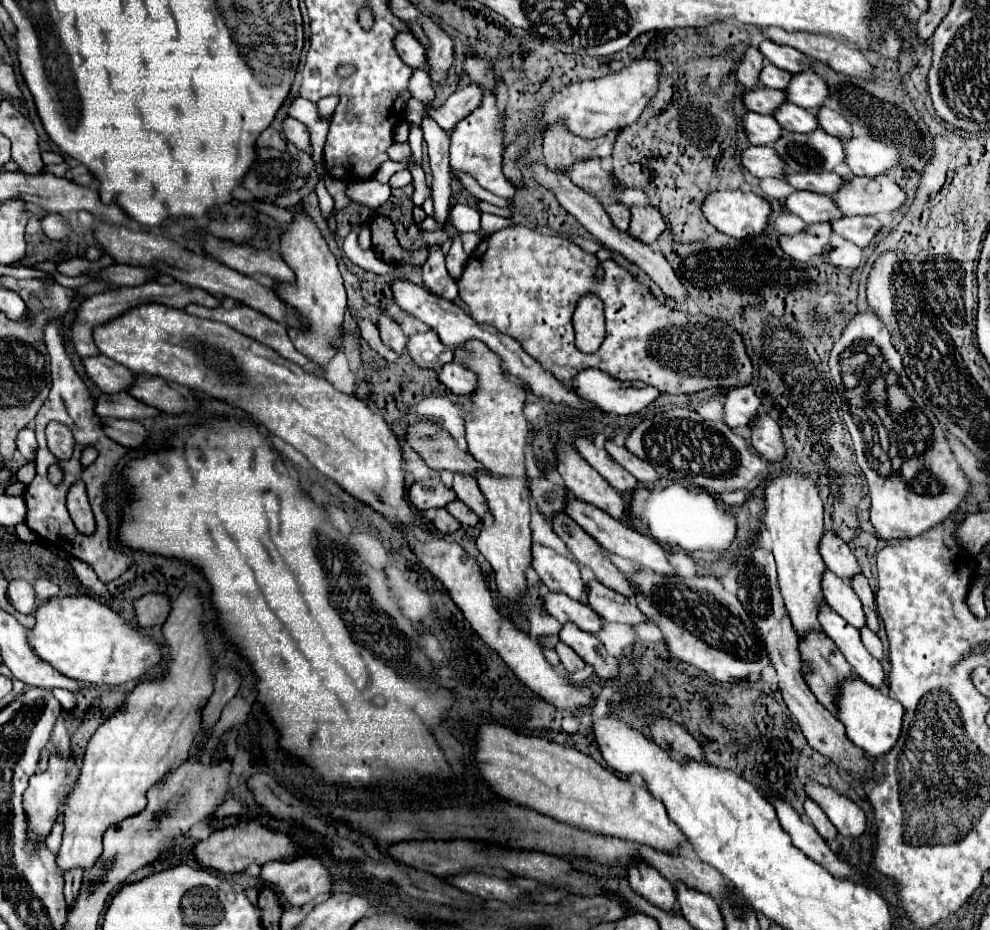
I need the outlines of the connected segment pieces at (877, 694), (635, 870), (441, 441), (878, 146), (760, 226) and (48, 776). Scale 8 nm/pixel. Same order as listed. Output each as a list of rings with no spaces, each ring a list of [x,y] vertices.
[[[858,679],[848,681],[848,685],[844,685],[844,697],[840,697],[838,719],[844,723],[848,739],[860,749],[864,749],[868,757],[878,759],[892,751],[902,731],[902,715],[904,715],[904,707],[898,701],[890,699],[880,689],[872,689],[870,685],[864,685],[864,681]]]
[[[630,865],[628,867],[628,881],[630,889],[650,901],[654,907],[662,911],[674,911],[676,909],[676,891],[668,881],[660,879],[660,873],[656,869],[648,869],[648,865]]]
[[[420,421],[408,427],[406,443],[420,453],[420,457],[434,471],[452,471],[458,475],[476,477],[482,463],[468,451],[462,451],[446,429],[432,421]]]
[[[868,137],[844,141],[844,151],[848,153],[846,165],[858,177],[878,177],[900,163],[900,153],[894,147]]]
[[[716,191],[702,205],[708,223],[730,237],[762,237],[772,205],[752,191]]]
[[[50,757],[50,767],[45,772],[37,772],[29,779],[29,786],[24,793],[24,807],[32,833],[38,839],[44,839],[56,817],[58,817],[58,799],[60,795],[70,793],[68,771],[74,769],[74,763],[62,761],[60,757]]]

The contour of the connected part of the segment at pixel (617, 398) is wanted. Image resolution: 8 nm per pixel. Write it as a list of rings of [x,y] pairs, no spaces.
[[[584,369],[584,373],[576,377],[576,385],[572,385],[572,389],[612,415],[640,413],[662,395],[656,387],[640,381],[612,381],[596,369]]]

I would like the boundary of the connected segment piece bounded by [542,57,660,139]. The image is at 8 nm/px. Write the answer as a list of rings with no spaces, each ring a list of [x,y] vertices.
[[[636,59],[628,67],[608,73],[600,79],[592,81],[582,81],[582,83],[572,83],[568,87],[562,87],[548,103],[544,109],[544,119],[542,119],[542,129],[552,125],[556,117],[564,117],[568,121],[568,129],[572,133],[580,133],[582,137],[600,137],[612,129],[624,129],[626,125],[634,123],[644,107],[652,101],[652,97],[658,91],[658,77],[660,77],[660,63],[654,59]]]

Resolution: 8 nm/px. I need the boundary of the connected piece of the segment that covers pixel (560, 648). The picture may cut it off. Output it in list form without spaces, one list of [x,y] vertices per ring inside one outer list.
[[[562,641],[556,645],[556,653],[558,653],[558,657],[560,657],[560,661],[562,661],[562,665],[566,667],[568,673],[584,669],[584,661],[580,661],[580,657],[568,645],[564,645]]]

